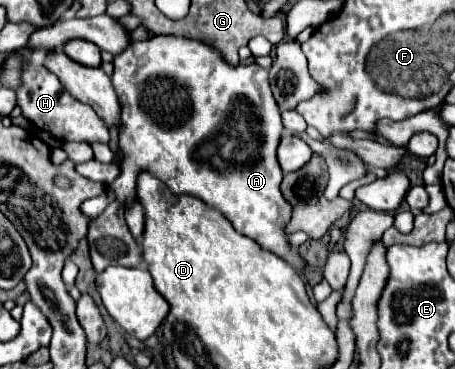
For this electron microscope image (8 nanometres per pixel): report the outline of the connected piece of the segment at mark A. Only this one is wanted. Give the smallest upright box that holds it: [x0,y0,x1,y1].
[111,35,307,273]

